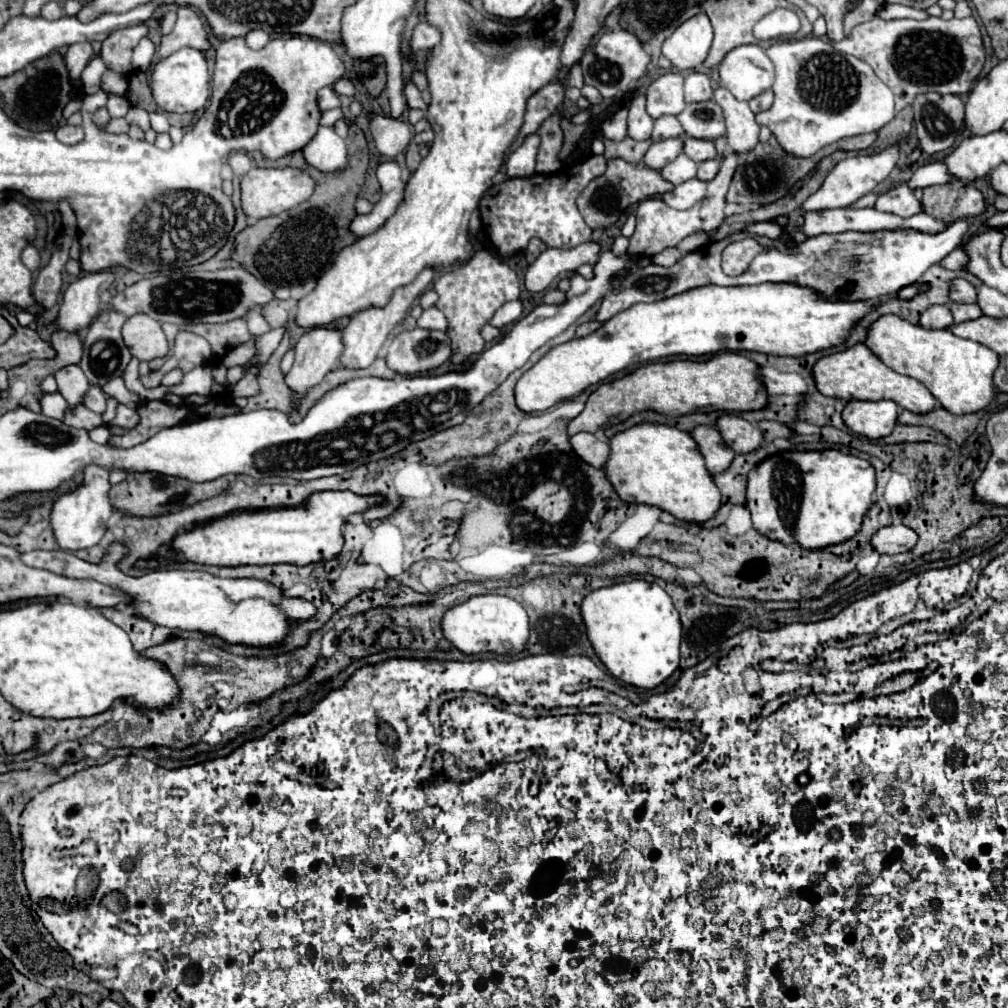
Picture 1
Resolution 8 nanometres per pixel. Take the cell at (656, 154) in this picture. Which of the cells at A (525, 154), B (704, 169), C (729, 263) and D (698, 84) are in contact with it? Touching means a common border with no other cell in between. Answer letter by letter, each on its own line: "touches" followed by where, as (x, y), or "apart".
A: apart
B: apart
C: apart
D: apart

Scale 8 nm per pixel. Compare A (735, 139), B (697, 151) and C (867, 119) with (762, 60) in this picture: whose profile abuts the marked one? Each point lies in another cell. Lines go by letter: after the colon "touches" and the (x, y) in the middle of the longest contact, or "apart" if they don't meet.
A: touches (735, 96)
B: apart
C: touches (769, 58)

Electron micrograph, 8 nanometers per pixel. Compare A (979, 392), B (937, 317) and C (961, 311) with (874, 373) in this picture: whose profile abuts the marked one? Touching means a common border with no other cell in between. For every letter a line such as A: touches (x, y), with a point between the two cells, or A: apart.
A: touches (901, 373)
B: apart
C: apart

